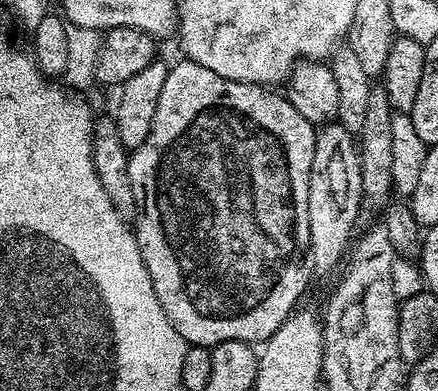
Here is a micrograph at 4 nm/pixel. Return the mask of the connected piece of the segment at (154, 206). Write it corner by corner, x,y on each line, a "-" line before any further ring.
179,60
178,65
170,68
168,78
164,78
164,90
160,90
160,102
156,102
156,118
152,118
154,129
143,144
130,152
128,178
132,182
135,197
140,198
140,212
142,208
138,228
136,224
140,254
144,258
144,266
148,266
148,274
152,278
156,298
160,298
160,306
164,306
164,314
168,314
172,326
176,326
187,345
213,349
215,344
233,340
265,342
299,307
298,299
305,294
306,287
310,284
310,276
312,277
312,265
308,255
308,178
312,166
316,126
308,122
308,118
304,118
304,114
300,114
296,106
288,103
285,95
278,93
277,96
273,87
220,78
220,74
204,70
204,66
194,60

